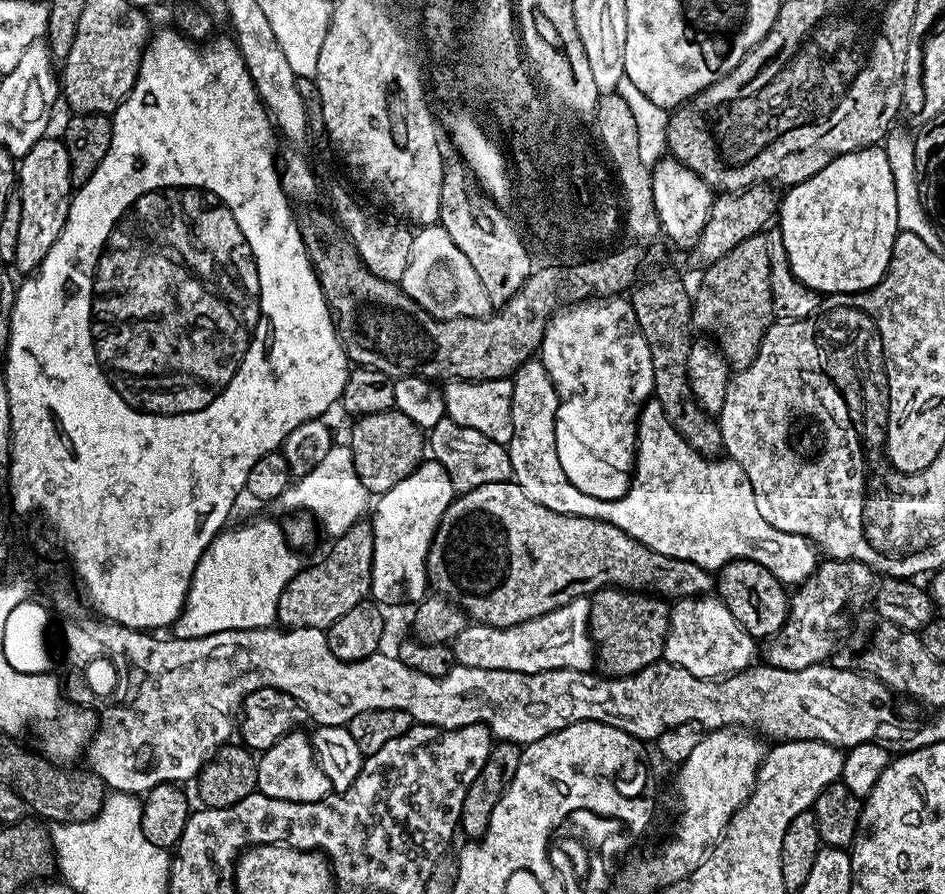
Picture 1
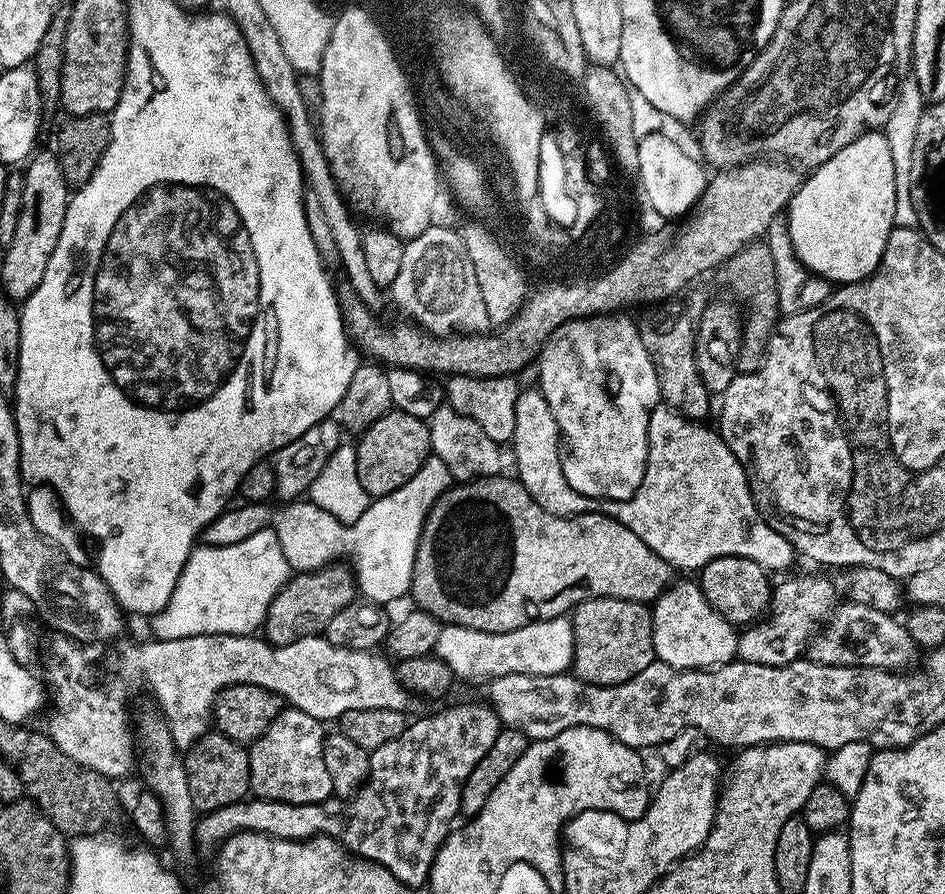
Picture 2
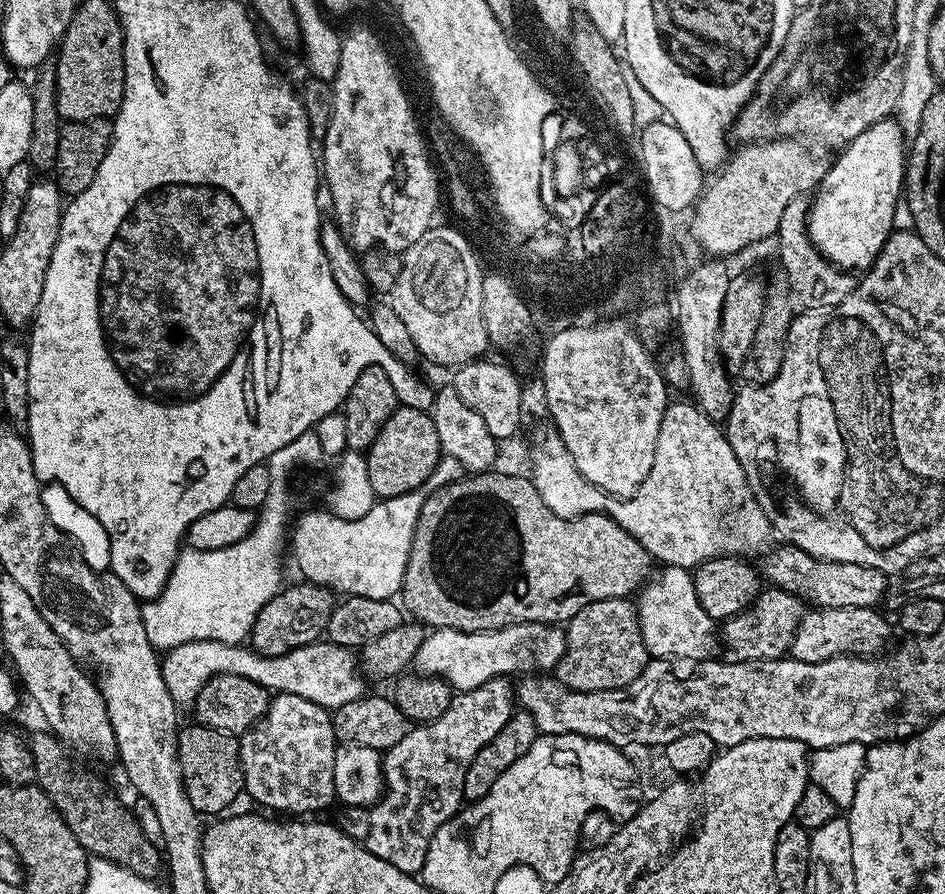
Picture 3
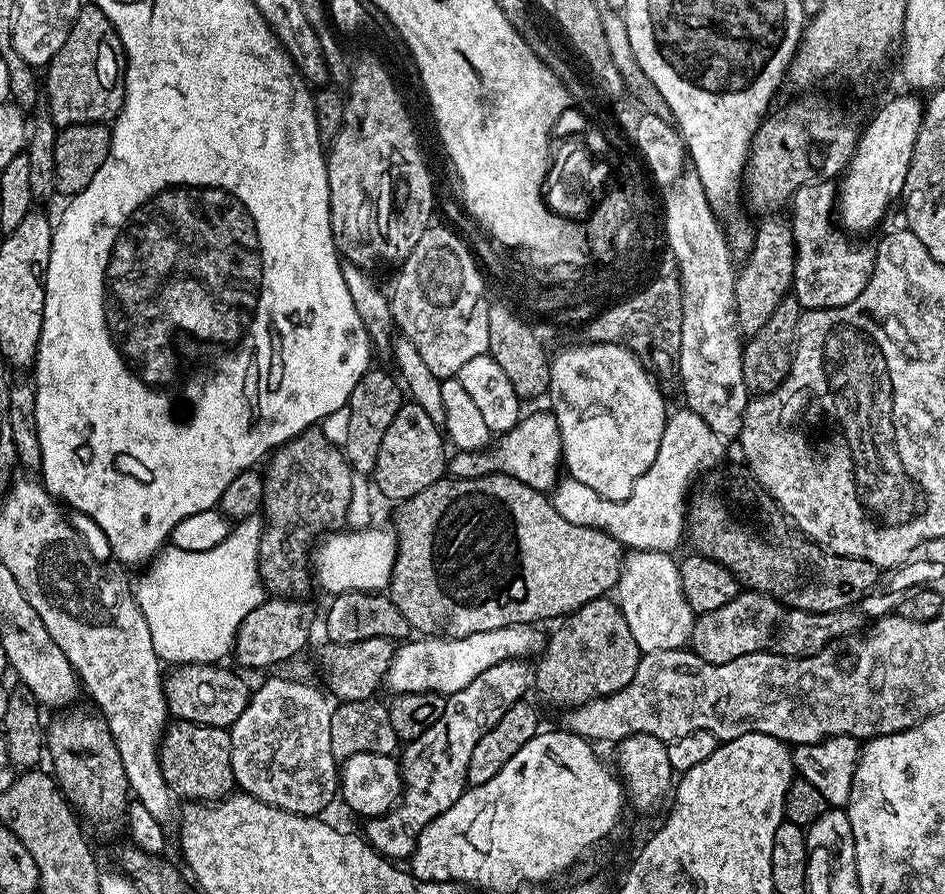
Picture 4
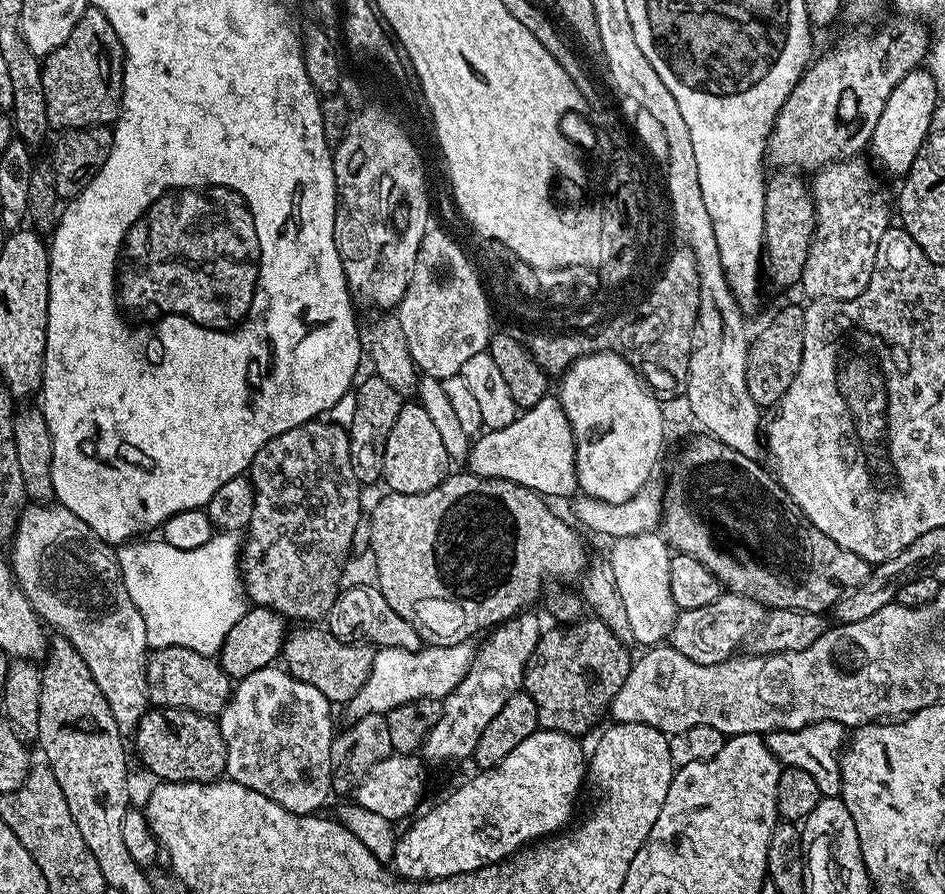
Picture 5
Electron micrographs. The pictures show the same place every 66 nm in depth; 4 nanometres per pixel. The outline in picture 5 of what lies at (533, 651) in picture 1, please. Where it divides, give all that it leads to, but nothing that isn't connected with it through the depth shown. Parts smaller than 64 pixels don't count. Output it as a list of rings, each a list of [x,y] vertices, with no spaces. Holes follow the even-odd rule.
[[[465,642],[441,648],[421,646],[416,652],[397,648],[379,649],[370,670],[370,678],[366,678],[366,686],[362,686],[358,694],[354,694],[354,698],[346,706],[346,712],[349,712],[352,720],[357,720],[366,714],[387,714],[390,710],[415,700],[443,701],[472,669],[472,646]]]

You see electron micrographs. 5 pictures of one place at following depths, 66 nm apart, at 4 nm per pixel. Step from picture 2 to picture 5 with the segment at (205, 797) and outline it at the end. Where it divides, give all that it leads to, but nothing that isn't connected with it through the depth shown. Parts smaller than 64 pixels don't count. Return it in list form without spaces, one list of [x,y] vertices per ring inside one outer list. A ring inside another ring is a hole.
[[[153,707],[144,713],[138,722],[134,733],[136,752],[140,760],[153,772],[160,782],[169,784],[184,784],[193,780],[199,784],[211,784],[213,780],[221,779],[226,772],[226,742],[222,742],[222,730],[219,723],[210,716],[198,716],[184,708]]]

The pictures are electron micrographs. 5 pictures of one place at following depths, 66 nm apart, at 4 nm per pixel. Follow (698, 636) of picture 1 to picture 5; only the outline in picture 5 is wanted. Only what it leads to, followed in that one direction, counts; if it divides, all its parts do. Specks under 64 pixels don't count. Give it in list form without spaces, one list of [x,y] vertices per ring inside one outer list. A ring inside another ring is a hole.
[[[647,532],[630,538],[612,540],[606,563],[612,580],[627,609],[630,630],[637,641],[647,636],[665,637],[678,615],[674,598],[670,594],[670,549],[660,534]]]

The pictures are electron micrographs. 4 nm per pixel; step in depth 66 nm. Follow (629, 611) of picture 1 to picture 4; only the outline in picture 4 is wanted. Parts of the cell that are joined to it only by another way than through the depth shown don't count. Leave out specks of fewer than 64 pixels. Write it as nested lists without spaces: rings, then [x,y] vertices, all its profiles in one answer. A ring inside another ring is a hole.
[[[601,598],[586,602],[586,606],[577,612],[569,612],[563,617],[561,624],[564,625],[553,636],[547,637],[546,651],[535,661],[536,668],[534,664],[534,688],[550,703],[557,704],[560,710],[577,708],[591,700],[614,694],[622,690],[622,686],[630,686],[630,678],[634,678],[638,670],[642,645],[634,642],[634,634],[630,634],[630,626],[626,624],[626,618],[615,599]]]

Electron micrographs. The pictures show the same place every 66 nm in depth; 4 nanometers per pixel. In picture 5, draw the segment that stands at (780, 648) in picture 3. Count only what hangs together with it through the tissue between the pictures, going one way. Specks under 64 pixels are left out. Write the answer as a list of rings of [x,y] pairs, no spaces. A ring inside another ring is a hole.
[[[725,591],[714,602],[710,602],[710,606],[698,606],[698,610],[680,612],[667,632],[666,640],[678,654],[686,654],[686,658],[694,662],[723,664],[725,660],[733,659],[734,654],[739,653],[736,651],[759,628],[765,615],[764,605]]]

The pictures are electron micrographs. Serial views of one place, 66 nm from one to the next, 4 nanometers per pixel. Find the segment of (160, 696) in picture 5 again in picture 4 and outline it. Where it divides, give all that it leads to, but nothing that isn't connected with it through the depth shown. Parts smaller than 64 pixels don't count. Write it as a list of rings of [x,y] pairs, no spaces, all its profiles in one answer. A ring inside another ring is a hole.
[[[219,663],[214,664],[181,664],[171,669],[172,673],[165,675],[164,679],[164,697],[168,700],[168,711],[176,720],[189,720],[195,724],[205,724],[215,728],[231,729],[234,722],[238,722],[238,714],[246,710],[250,687],[239,676],[239,671],[231,672],[228,668],[220,668]]]

